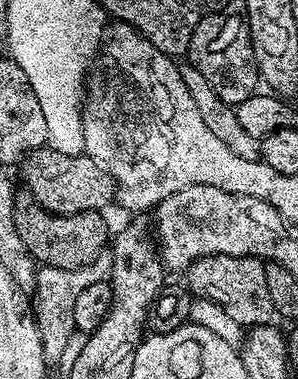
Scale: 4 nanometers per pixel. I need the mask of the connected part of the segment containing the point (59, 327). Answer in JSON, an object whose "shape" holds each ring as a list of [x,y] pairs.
{"shape":[[[103,257],[98,262],[88,263],[88,265],[81,266],[79,269],[58,269],[55,266],[40,266],[38,268],[33,286],[33,293],[35,293],[33,312],[34,318],[37,320],[37,329],[41,334],[46,362],[53,363],[64,355],[72,335],[75,335],[76,332],[74,325],[76,298],[83,293],[83,290],[87,289],[88,285],[106,280],[108,267],[109,259]]]}

